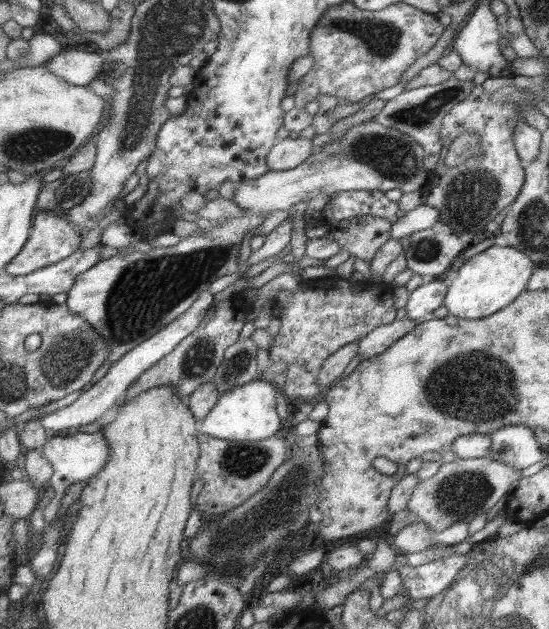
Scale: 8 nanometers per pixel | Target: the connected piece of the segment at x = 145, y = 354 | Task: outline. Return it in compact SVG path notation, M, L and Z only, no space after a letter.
M208 291L201 292L188 309L183 314L180 314L175 321L166 327L162 327L156 334L149 336L144 342L140 342L140 344L125 352L115 363L111 363L102 378L95 382L88 390L83 391L70 405L58 408L52 413L39 417L38 419L42 423L42 427L52 431L65 430L65 428L72 428L72 426L79 427L82 424L99 421L100 416L108 408L119 406L120 396L122 396L128 384L132 380L136 380L136 377L140 376L140 373L144 372L144 369L160 360L166 353L170 353L184 336L200 325L200 321L205 318L207 310L211 306L212 296Z

